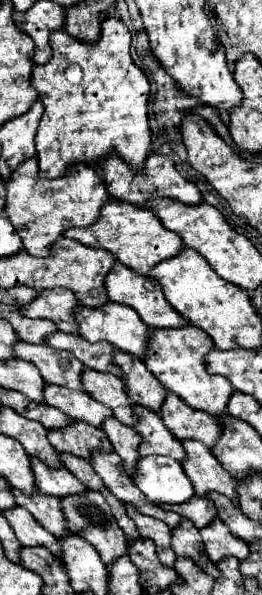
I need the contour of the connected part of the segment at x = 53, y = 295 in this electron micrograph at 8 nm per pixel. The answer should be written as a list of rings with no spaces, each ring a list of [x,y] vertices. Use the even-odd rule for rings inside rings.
[[[53,288],[53,290],[41,290],[33,304],[21,306],[21,312],[29,318],[47,318],[53,320],[61,332],[79,334],[79,324],[75,320],[75,310],[81,304],[77,304],[77,296],[65,288]]]

